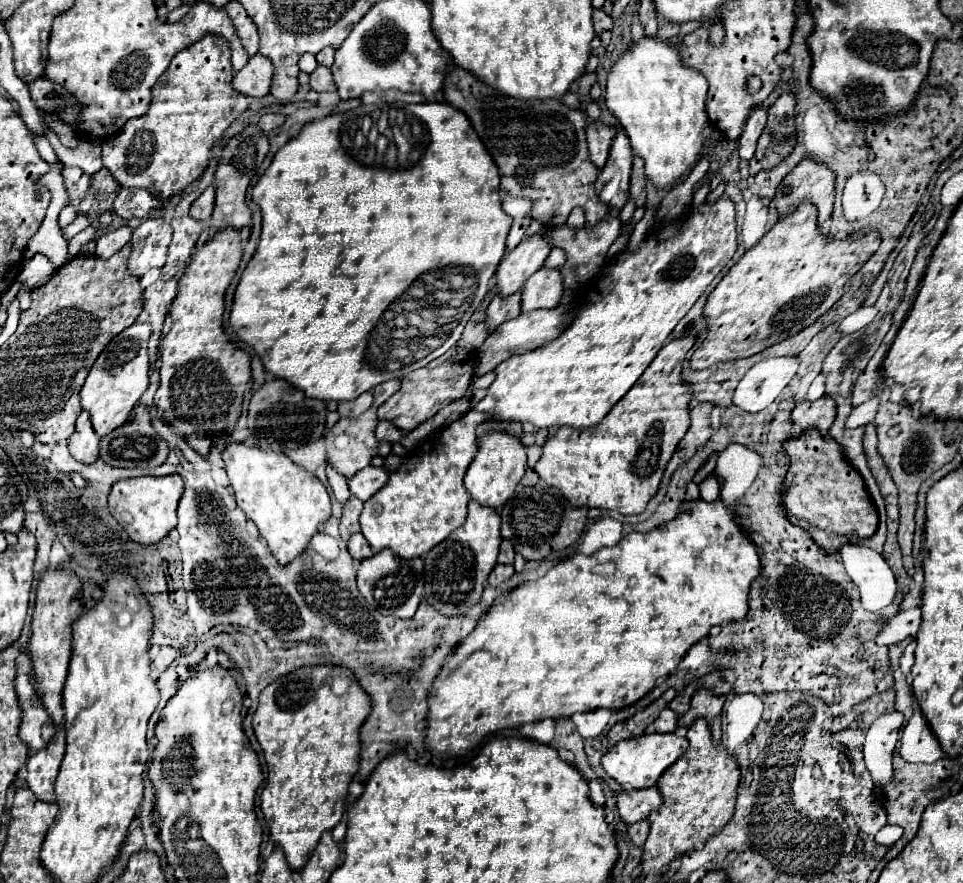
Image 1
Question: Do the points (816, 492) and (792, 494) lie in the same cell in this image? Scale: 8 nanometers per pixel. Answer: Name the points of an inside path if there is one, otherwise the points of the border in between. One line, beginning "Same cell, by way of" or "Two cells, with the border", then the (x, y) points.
Same cell, by way of (804, 488)

